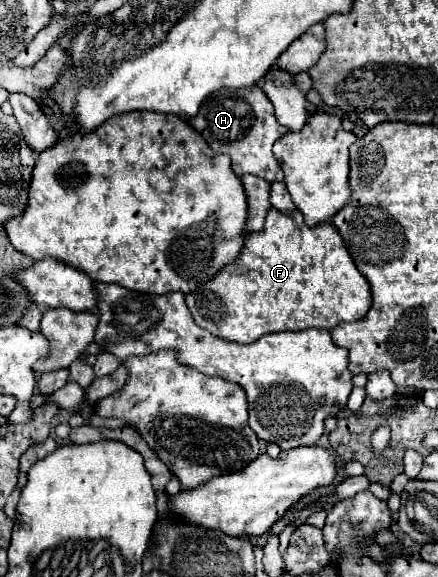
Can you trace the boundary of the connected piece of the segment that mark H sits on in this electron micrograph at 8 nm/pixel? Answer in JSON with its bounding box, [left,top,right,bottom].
[188,86,286,182]

